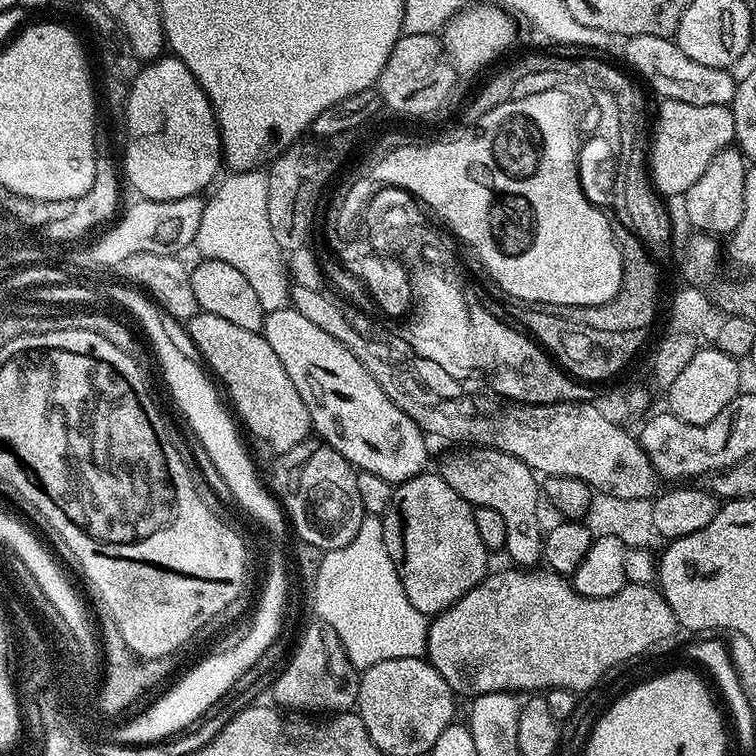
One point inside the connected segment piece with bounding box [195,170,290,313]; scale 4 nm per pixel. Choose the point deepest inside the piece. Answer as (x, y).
(235, 227)

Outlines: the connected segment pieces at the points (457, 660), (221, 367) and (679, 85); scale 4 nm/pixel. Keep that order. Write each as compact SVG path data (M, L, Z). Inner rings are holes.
M512 570L516 572L496 572L484 577L484 581L474 590L470 590L454 606L450 606L445 612L440 613L429 623L428 626L428 646L426 659L429 664L442 674L442 678L452 688L453 693L460 692L467 698L479 698L482 694L491 692L511 692L513 694L540 694L550 688L561 688L570 690L577 694L583 694L587 688L592 688L615 664L624 664L627 660L632 660L635 656L643 654L647 648L652 648L655 644L660 644L663 640L671 638L675 632L678 632L678 625L674 618L674 610L666 602L666 598L660 593L659 587L652 584L625 584L618 594L610 594L610 598L586 598L573 590L571 583L565 577L556 575L551 570Z
M202 311L196 312L194 318L186 321L186 328L189 338L196 343L197 350L204 355L203 363L210 369L211 375L220 384L224 383L224 388L236 407L235 415L244 428L248 427L277 454L289 452L294 446L309 439L313 431L310 410L306 402L302 402L298 386L290 382L286 366L282 366L278 354L274 354L274 346L266 342L263 334L234 326L234 322L218 318L218 314Z
M642 34L641 36L629 36L623 41L624 44L624 56L628 59L628 64L653 88L657 97L665 100L677 100L678 102L690 102L690 106L722 106L723 104L731 105L734 94L736 93L736 85L738 83L737 77L732 77L733 74L726 68L715 68L714 66L702 66L702 62L694 62L690 58L686 58L686 54L682 54L682 50L676 45L675 39L666 36L655 36L654 34Z

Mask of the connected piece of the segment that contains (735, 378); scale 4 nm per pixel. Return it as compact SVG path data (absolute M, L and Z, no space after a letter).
M709 346L697 347L694 358L682 369L682 374L674 378L674 386L666 389L668 396L667 411L673 416L682 418L682 422L691 424L705 424L710 418L715 418L735 396L740 395L739 372L741 365L737 357L726 354L722 349Z

